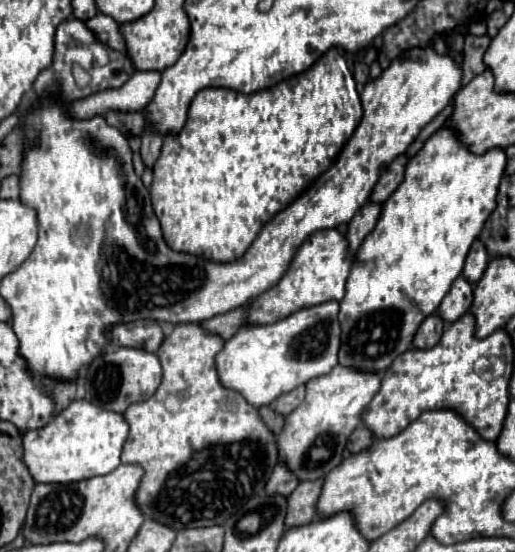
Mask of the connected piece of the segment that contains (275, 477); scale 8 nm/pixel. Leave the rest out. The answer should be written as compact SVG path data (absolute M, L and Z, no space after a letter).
M278 463L278 467L274 467L270 483L266 483L266 491L268 493L282 493L282 495L290 495L296 485L298 485L298 477L294 475L294 471L286 465L286 463Z

